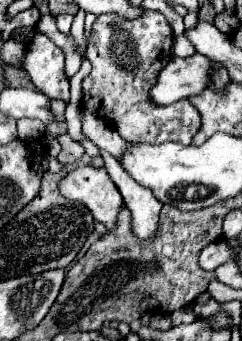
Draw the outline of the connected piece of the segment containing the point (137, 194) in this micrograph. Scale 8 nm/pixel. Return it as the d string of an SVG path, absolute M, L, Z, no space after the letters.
M100 149L100 155L106 162L106 170L112 182L118 186L124 198L126 208L132 212L132 230L142 240L152 238L158 228L158 214L162 202L154 194L150 194L150 188L140 186L110 152Z

